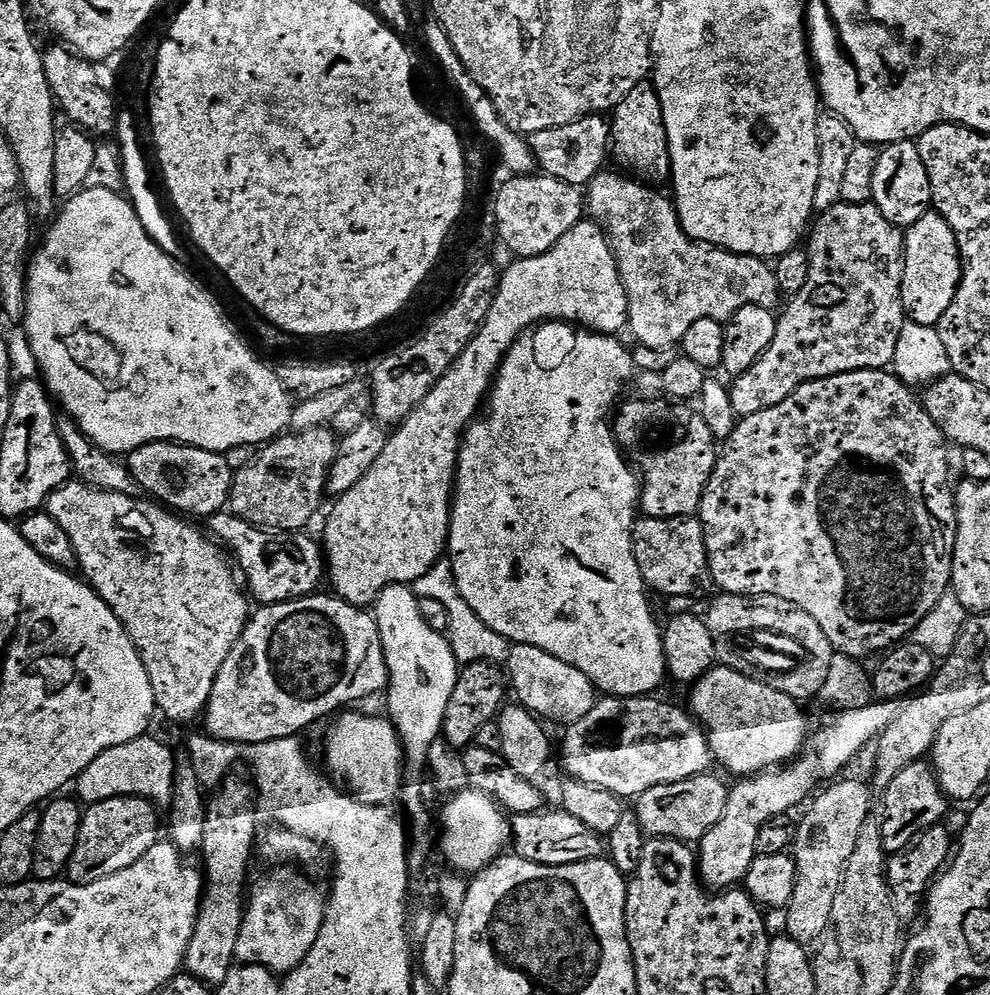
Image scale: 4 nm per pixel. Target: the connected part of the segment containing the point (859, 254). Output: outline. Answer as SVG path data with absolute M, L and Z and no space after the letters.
M836 202L818 220L819 216L810 228L812 241L806 251L808 277L804 284L799 285L792 305L784 313L779 313L774 342L748 372L731 381L730 393L737 418L778 406L778 402L794 394L798 386L811 380L822 380L867 368L887 369L892 363L894 352L898 350L898 340L906 323L902 302L905 233L887 220L882 210L878 210L878 206L871 202Z

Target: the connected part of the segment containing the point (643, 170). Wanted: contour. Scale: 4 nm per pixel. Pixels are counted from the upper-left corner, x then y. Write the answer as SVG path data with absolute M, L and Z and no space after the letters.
M645 82L634 86L634 90L630 90L630 94L626 94L626 98L622 98L622 102L615 105L610 123L612 125L611 159L613 161L616 159L621 164L619 167L629 177L649 186L667 185L672 175L670 146L662 118L662 102L658 102L658 94L653 84Z

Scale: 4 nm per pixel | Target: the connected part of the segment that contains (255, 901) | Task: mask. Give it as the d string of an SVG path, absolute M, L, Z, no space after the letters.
M276 866L272 873L251 893L246 904L242 930L238 934L236 959L240 964L261 964L277 974L287 974L300 966L302 961L312 953L312 948L324 931L324 896L312 880L307 880L301 869L296 866Z

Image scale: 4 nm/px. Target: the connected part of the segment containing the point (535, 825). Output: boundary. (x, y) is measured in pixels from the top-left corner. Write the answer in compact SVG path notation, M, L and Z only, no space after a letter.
M545 810L534 815L512 816L510 823L511 847L515 855L522 857L526 862L542 866L570 866L578 862L601 859L606 852L606 844L602 837L594 834L594 830L590 830L582 822L578 822L578 818L563 810Z

